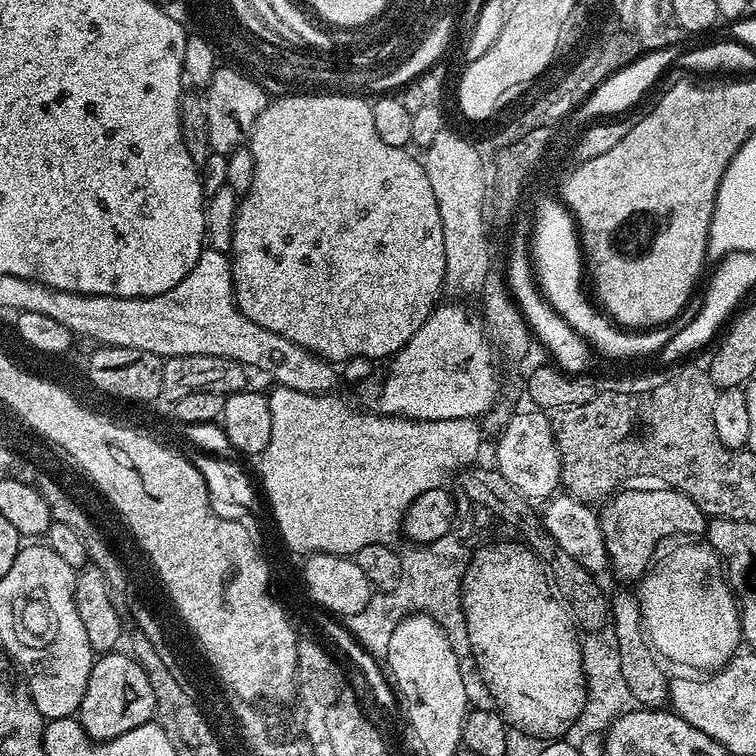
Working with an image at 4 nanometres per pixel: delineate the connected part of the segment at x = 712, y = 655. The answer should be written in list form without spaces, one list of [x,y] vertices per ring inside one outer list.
[[[707,542],[680,544],[659,560],[645,571],[638,587],[649,644],[665,661],[706,670],[724,667],[739,651],[742,633],[739,605],[725,578],[720,553]]]

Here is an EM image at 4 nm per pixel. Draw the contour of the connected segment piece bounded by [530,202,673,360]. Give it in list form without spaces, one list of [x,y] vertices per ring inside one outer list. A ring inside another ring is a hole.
[[[559,202],[554,206],[540,208],[531,221],[530,237],[535,280],[541,294],[557,314],[589,344],[594,353],[601,357],[609,356],[612,360],[636,360],[639,356],[652,358],[666,346],[666,342],[670,342],[673,333],[671,327],[625,330],[597,307],[593,297],[586,291],[586,269],[580,250],[580,233],[576,230],[576,221],[566,204]]]

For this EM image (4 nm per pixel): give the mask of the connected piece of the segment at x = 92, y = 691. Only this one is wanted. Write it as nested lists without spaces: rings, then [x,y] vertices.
[[[120,650],[103,653],[93,663],[90,670],[90,678],[86,686],[86,694],[80,703],[78,719],[91,740],[113,740],[114,738],[118,738],[138,726],[149,723],[156,711],[155,692],[152,689],[147,674],[145,674],[137,660],[128,654],[123,656],[122,653],[123,651]]]

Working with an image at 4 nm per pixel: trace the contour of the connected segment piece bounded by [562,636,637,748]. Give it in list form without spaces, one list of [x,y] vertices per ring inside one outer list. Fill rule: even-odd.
[[[600,636],[583,637],[581,641],[583,676],[586,678],[587,700],[583,706],[580,722],[567,731],[562,738],[563,743],[575,748],[580,748],[582,742],[591,735],[605,733],[614,721],[622,714],[635,711],[636,699],[630,692],[630,686],[622,677],[621,663],[615,643],[608,637]]]

